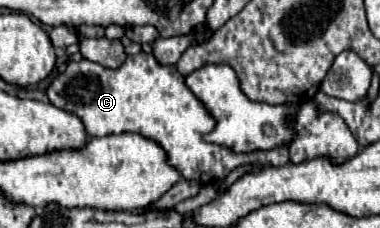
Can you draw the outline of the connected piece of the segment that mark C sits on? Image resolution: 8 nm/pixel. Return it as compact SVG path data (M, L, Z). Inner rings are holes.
M144 51L128 55L124 65L118 69L106 69L88 59L78 63L70 61L68 69L50 83L46 95L54 107L76 115L90 137L128 131L156 141L166 151L170 167L174 167L184 179L200 181L202 185L222 181L236 167L252 165L252 171L258 171L290 163L286 145L272 151L238 155L226 147L204 141L204 135L214 129L214 119L206 113L204 105L190 93L190 89L186 89L184 77L174 65L160 65Z

